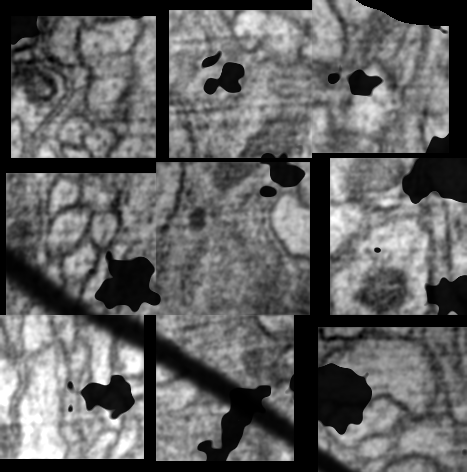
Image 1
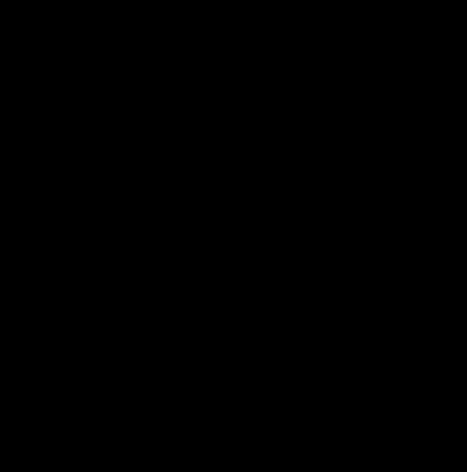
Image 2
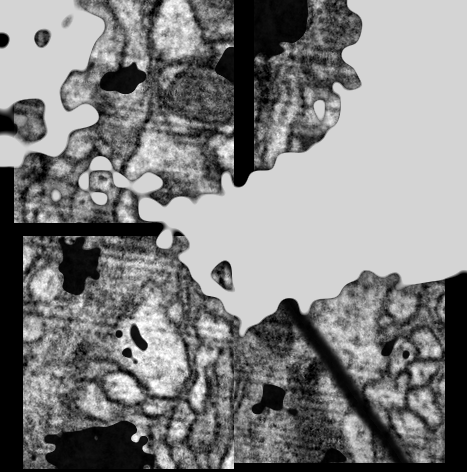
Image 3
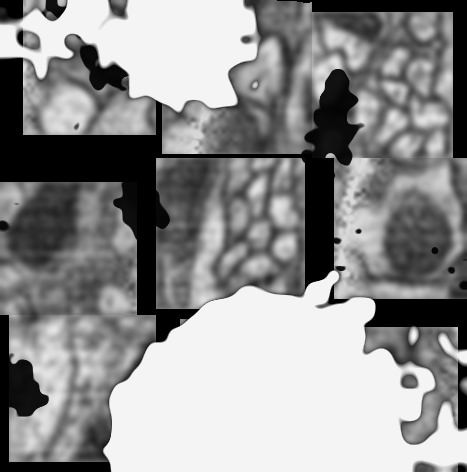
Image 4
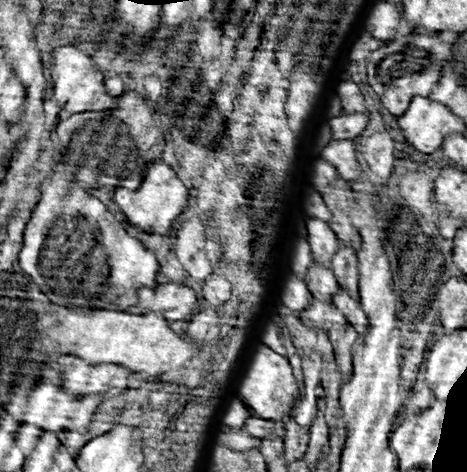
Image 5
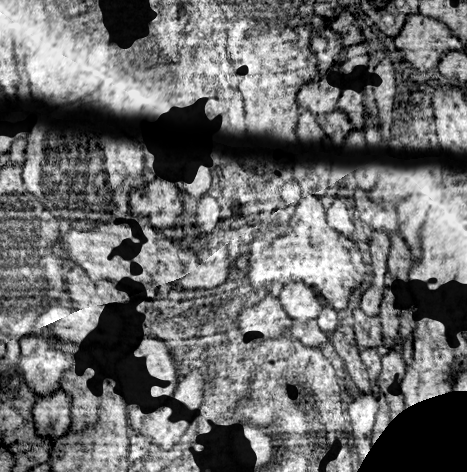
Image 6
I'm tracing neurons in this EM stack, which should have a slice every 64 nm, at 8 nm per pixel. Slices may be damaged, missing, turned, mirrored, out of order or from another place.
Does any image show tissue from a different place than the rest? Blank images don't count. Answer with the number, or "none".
none

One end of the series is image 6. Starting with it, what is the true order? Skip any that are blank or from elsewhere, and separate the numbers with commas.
6, 5, 4, 3, 1

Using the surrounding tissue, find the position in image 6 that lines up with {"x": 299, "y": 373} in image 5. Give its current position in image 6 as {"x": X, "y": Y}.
{"x": 368, "y": 261}

